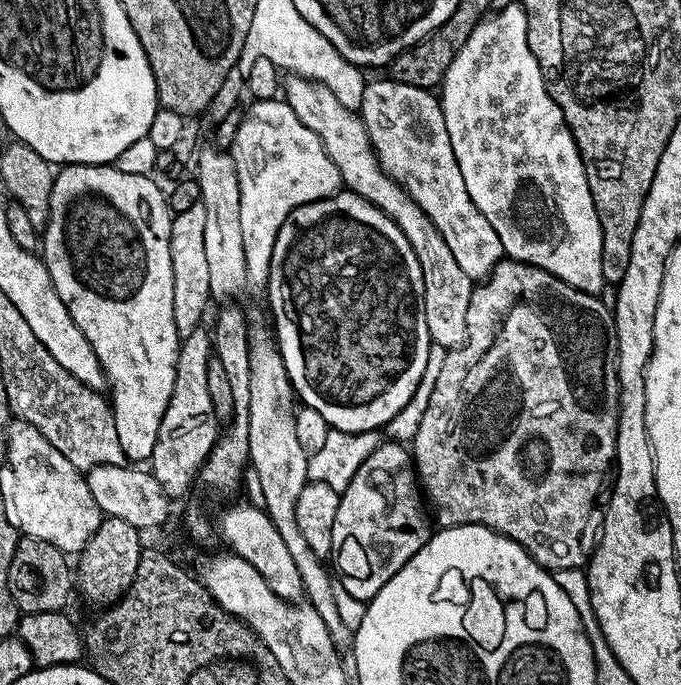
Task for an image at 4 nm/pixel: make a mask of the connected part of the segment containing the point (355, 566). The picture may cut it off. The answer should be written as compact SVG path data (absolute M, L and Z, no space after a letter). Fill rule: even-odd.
M380 443L374 454L370 454L370 458L358 466L358 474L350 478L350 486L346 486L346 490L340 493L338 514L334 514L332 552L336 556L335 575L339 587L354 599L367 602L375 598L378 590L382 590L382 586L386 586L386 582L390 582L390 578L394 578L394 574L398 574L398 570L402 570L402 566L406 566L406 562L410 562L418 550L422 550L430 535L428 520L430 524L411 451L405 445L403 448L400 444Z

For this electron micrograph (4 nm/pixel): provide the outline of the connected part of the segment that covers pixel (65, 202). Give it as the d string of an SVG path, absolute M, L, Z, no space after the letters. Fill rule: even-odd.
M70 164L61 167L55 173L52 182L50 214L42 229L42 259L50 274L50 282L54 282L58 298L62 298L78 330L86 334L86 342L90 342L98 358L100 369L104 372L107 391L112 391L112 396L110 395L112 416L116 419L120 449L124 451L124 460L128 462L148 462L152 459L152 451L158 442L158 426L162 422L162 414L166 414L166 406L170 406L170 394L174 394L174 374L178 366L182 339L178 334L178 326L174 324L174 266L170 262L170 230L173 213L169 209L165 189L160 189L152 179L151 175L122 174L122 170L107 164Z

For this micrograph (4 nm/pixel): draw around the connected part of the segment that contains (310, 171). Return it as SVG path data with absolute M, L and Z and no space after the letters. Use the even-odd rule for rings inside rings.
M283 98L270 100L252 100L249 108L243 113L241 125L234 136L230 155L234 162L234 170L238 170L238 186L240 187L240 205L242 206L242 246L246 250L246 274L249 285L254 289L263 289L270 274L270 258L274 254L274 238L278 238L278 230L282 230L282 222L298 206L306 206L315 200L325 200L341 191L342 181L338 166L326 154L318 134L310 130L310 126L302 126L298 122L298 114L290 110L288 101Z

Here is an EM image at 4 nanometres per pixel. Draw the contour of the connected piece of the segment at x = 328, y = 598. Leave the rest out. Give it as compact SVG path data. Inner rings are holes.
M271 335L266 337L256 336L252 342L252 353L250 354L250 410L248 417L250 418L250 426L248 427L248 459L250 468L256 471L256 484L260 487L260 496L262 507L268 516L274 522L274 526L278 530L278 534L282 534L282 542L286 542L286 550L290 550L290 558L294 558L294 566L298 566L298 574L302 578L302 586L304 587L304 596L307 603L312 604L314 610L322 617L326 628L330 632L330 638L336 644L336 651L341 654L348 654L352 651L352 641L354 634L342 622L338 614L338 606L336 605L336 593L334 589L334 580L324 569L325 561L314 554L314 550L310 550L310 546L306 546L306 538L302 538L302 530L298 530L298 522L296 521L296 507L298 506L298 494L302 494L304 485L309 483L308 478L308 458L309 453L304 452L304 444L300 441L300 436L296 433L296 420L292 417L292 400L294 404L294 393L292 391L292 383L288 380L286 374L286 366L282 362L279 349L273 344L274 340Z

